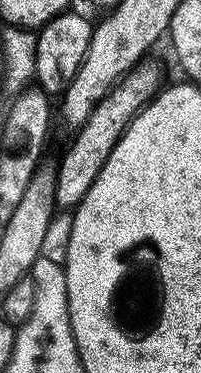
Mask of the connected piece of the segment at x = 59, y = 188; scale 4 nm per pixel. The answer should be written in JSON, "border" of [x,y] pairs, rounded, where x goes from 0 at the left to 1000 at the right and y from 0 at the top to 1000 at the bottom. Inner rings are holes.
{"border":[[[711,169],[662,185],[637,206],[607,217],[587,236],[562,239],[532,260],[458,298],[458,308],[408,338],[368,391],[328,410],[308,445],[279,453],[289,488],[279,491],[284,558],[383,563],[408,539],[438,523],[438,512],[478,491],[478,480],[517,458],[557,405],[587,389],[587,375],[627,357],[652,324],[806,247],[806,185],[786,174]]]}

